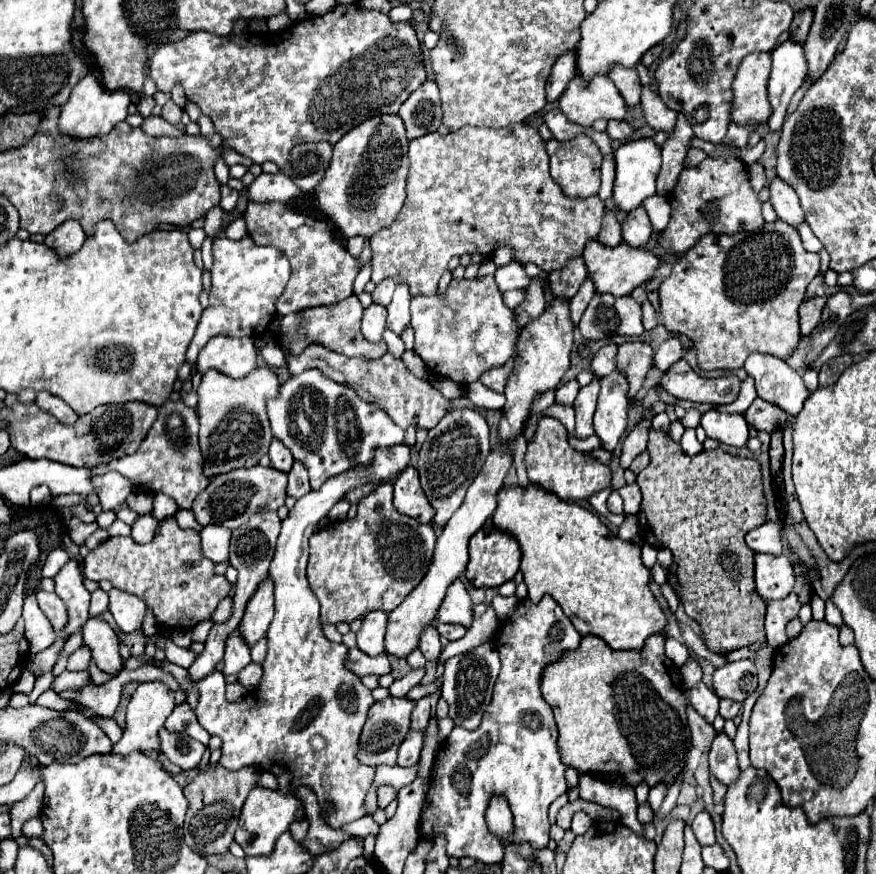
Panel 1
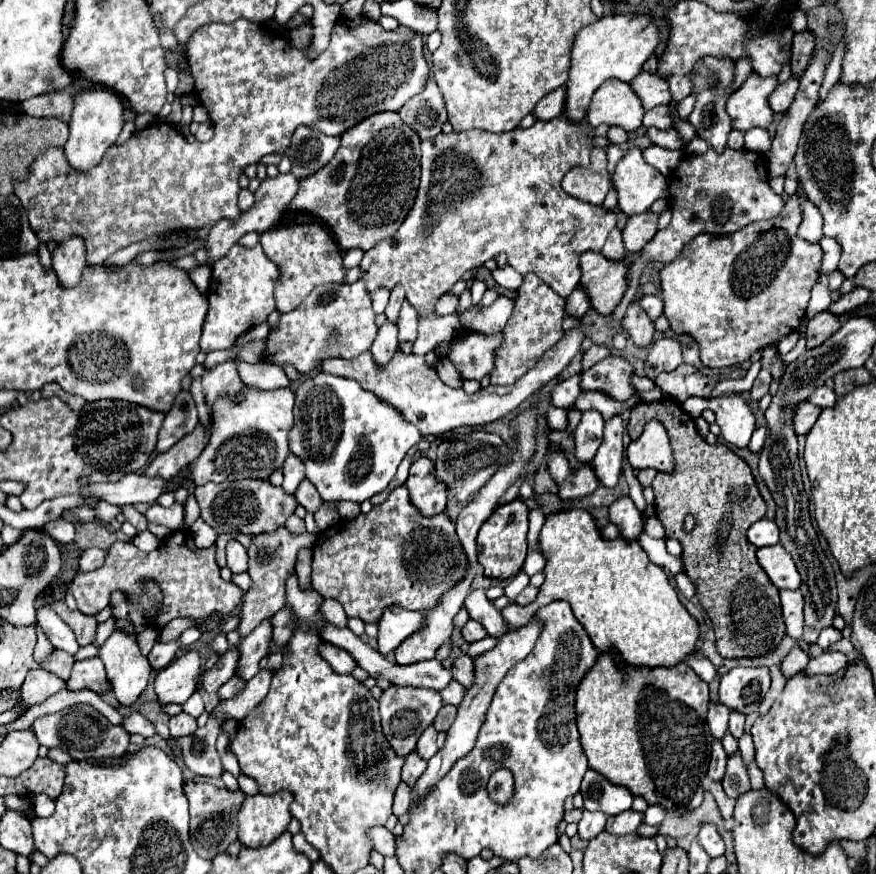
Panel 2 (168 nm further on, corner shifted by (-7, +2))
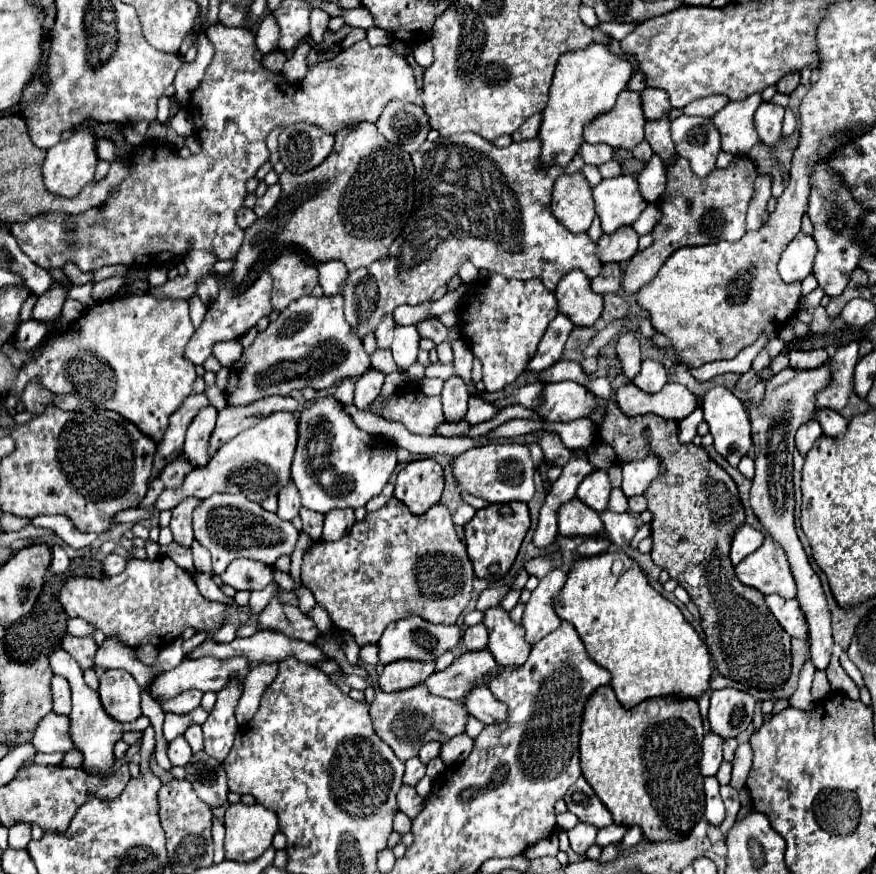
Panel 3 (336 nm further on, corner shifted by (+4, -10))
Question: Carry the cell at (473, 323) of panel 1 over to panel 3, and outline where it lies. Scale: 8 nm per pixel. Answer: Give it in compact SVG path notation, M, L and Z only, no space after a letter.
M451 376L441 392L441 400L443 400L443 414L449 420L461 420L467 412L467 398L469 392L463 384L463 380L459 376Z

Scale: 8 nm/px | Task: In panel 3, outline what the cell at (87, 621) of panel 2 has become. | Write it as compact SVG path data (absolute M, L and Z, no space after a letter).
M67 634L67 636L63 636L63 640L61 640L61 648L67 650L67 652L79 662L81 670L87 670L87 668L93 666L93 654L95 654L97 644L95 644L95 640L93 640L91 636L79 638L79 636Z

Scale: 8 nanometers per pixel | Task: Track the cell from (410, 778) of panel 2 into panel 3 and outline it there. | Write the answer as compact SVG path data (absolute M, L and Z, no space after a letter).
M403 784L397 792L397 806L401 812L405 812L409 818L413 818L413 816L417 816L417 812L421 812L423 798L415 792L413 786Z

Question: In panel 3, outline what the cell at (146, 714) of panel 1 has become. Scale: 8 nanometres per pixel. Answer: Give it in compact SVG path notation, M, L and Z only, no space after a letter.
M185 658L177 668L163 672L151 684L151 696L159 702L179 696L185 690L201 690L201 692L219 692L229 676L237 674L245 678L249 672L249 664L243 658L231 660L215 660L215 658Z

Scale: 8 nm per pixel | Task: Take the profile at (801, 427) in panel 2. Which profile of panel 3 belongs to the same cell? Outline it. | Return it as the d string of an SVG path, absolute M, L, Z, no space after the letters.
M817 420L805 422L805 424L797 430L797 436L795 436L795 440L797 440L797 450L805 456L805 454L809 452L809 448L813 446L813 442L815 442L821 434L823 434L823 430L821 430L821 426L819 426Z

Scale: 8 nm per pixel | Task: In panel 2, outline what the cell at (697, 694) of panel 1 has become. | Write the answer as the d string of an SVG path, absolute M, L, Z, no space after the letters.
M710 704L710 710L708 710L708 726L710 726L710 732L714 738L722 740L722 736L728 732L726 724L728 724L728 716L730 716L730 710L722 704Z

